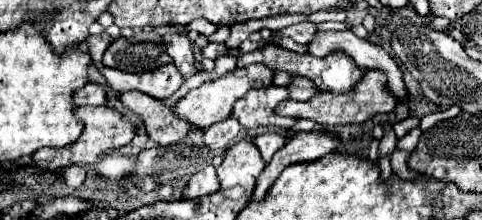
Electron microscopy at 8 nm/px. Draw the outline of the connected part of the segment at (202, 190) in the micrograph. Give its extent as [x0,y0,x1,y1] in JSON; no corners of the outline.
[185,166,219,198]

